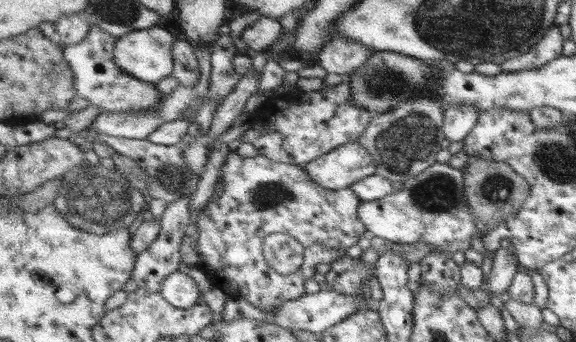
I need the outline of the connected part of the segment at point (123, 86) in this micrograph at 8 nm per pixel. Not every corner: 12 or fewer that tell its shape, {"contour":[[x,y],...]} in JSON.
{"contour":[[89,23],[61,43],[75,93],[101,115],[151,115],[169,95],[125,71],[117,43]]}

